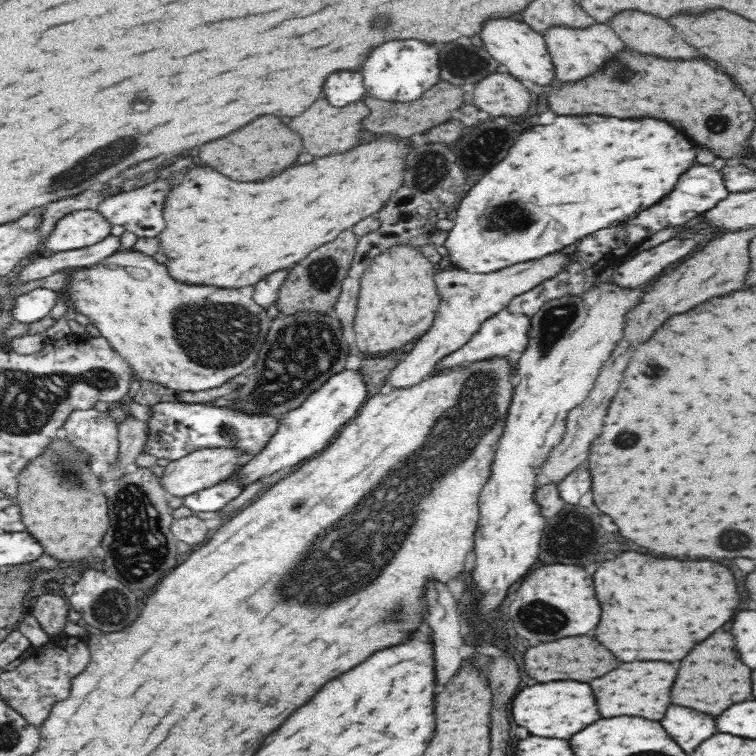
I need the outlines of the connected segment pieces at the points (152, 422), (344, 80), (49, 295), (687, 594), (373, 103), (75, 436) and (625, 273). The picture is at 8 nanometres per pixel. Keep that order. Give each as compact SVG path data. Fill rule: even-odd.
M160 402L151 406L150 420L148 420L148 440L144 444L144 451L156 458L167 460L177 459L200 447L238 447L244 448L249 455L255 455L277 429L278 419L268 416L248 416L230 410L226 407L210 406L212 403Z
M336 72L336 74L328 76L328 80L324 82L322 94L332 106L340 108L340 106L346 106L346 104L350 104L354 100L360 100L366 92L364 92L360 74Z
M34 288L26 294L20 294L17 296L15 307L16 322L29 323L42 320L56 304L59 294L59 291L52 288Z
M624 552L614 560L606 560L598 566L594 574L596 594L600 600L602 616L598 626L594 628L594 638L604 644L618 660L634 662L634 660L682 660L700 640L708 638L722 624L730 622L736 614L738 592L732 572L716 562L698 560L698 562L680 562L680 560L664 560L652 558L638 552ZM674 576L686 576L686 584L676 588L672 584Z
M438 82L430 90L426 90L418 100L408 102L408 104L388 102L388 104L382 106L382 100L366 98L364 102L372 110L372 114L370 114L368 120L364 120L364 126L374 130L374 132L378 132L378 134L394 134L398 138L408 138L408 136L412 136L416 132L424 134L430 128L434 128L434 126L451 119L452 112L458 110L464 104L464 92L466 89L464 86L460 88L453 84L446 84L446 82Z
M96 409L76 410L70 412L68 420L62 425L66 430L65 439L76 448L82 448L92 454L92 458L98 461L112 464L117 457L119 447L119 429L114 421L109 419L106 412L99 412Z
M696 237L670 238L615 267L612 279L625 288L636 288L660 275L666 266L686 258L690 252L694 252L696 246L698 246Z

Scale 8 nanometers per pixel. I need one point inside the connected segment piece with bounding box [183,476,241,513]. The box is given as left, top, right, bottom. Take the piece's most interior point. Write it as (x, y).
(216, 497)

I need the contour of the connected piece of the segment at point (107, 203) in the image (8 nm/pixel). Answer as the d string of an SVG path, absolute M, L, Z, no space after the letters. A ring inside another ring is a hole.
M154 182L146 188L124 191L107 197L96 209L107 219L111 226L118 224L124 230L133 232L138 237L156 236L162 230L162 222L154 222L154 220L158 220L162 216L162 202L164 202L164 196L166 196L168 188L170 186L166 186L164 182Z

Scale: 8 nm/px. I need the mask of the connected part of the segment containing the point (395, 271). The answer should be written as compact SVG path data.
M392 247L376 256L360 281L356 304L354 334L356 348L366 356L391 354L426 334L436 318L441 298L432 278L434 268L420 248Z

